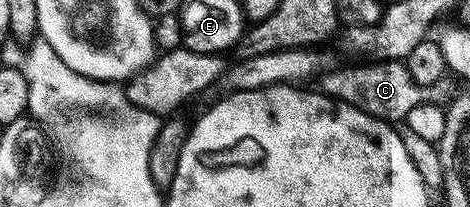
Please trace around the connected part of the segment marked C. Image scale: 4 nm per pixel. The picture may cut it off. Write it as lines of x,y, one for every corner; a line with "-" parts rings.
388,60
382,63
369,64
371,65
367,67
359,65
355,69
343,69
339,73
328,72
320,80
320,92
324,93
326,97
334,97
337,101
347,103
367,115
379,118
381,121
404,122
411,107
426,100
426,90
412,81
407,67
401,61

